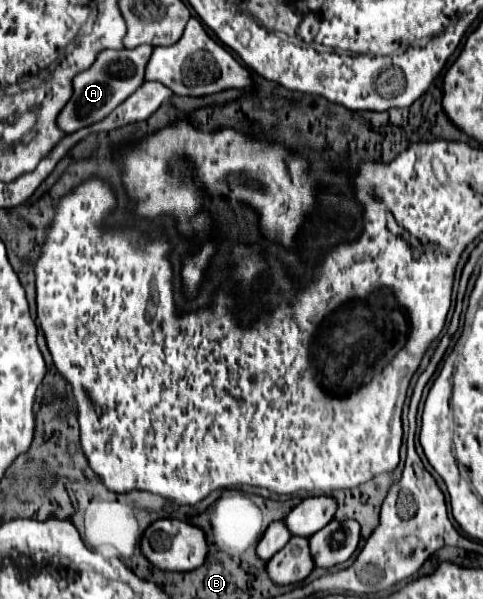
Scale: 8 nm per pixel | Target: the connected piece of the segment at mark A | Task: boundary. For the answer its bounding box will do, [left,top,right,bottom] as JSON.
[57,45,153,133]

